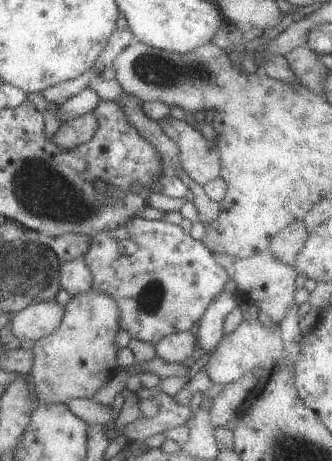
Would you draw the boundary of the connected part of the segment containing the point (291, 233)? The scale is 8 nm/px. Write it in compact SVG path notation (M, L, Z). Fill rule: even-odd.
M297 220L289 224L286 229L278 233L269 246L270 254L274 260L288 266L294 266L299 252L304 248L308 232L302 221Z

